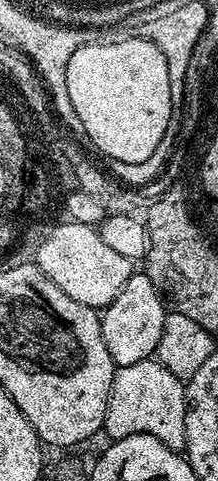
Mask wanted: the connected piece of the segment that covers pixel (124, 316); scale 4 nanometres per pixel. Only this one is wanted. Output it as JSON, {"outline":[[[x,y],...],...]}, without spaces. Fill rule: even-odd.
{"outline":[[[144,273],[130,275],[124,289],[116,293],[116,301],[108,304],[100,315],[104,345],[108,345],[115,368],[136,365],[136,361],[144,361],[157,352],[167,314],[167,304],[152,281]]]}

